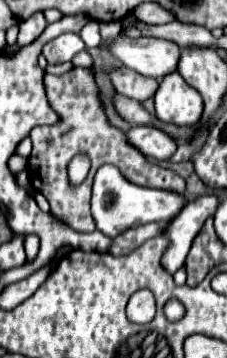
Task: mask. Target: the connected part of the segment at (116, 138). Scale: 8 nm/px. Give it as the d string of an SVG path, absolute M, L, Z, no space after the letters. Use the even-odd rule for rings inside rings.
M74 67L72 71L64 75L44 75L44 89L50 107L62 117L56 125L40 125L30 131L32 137L32 157L28 159L28 175L32 181L32 187L42 193L48 203L50 211L60 217L66 225L70 225L74 231L94 231L96 223L91 215L90 200L92 194L92 179L98 167L104 163L116 165L120 173L136 185L142 187L158 187L158 189L172 189L178 193L184 193L184 179L172 171L158 167L156 163L148 161L146 155L142 155L134 145L128 143L126 133L118 127L114 127L104 111L104 105L98 95L98 83L90 69L86 67ZM76 155L88 155L90 159L90 173L80 185L70 185L68 181L68 163Z

